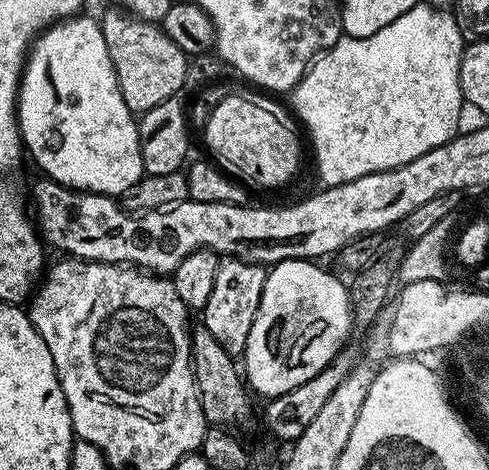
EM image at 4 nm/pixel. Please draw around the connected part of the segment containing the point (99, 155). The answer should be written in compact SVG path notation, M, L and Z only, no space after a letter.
M73 16L65 21L57 22L55 26L48 27L33 41L20 79L20 93L16 100L16 123L20 125L20 141L24 144L27 157L33 158L44 169L41 171L47 177L54 179L58 184L69 186L72 190L82 190L90 194L123 196L127 190L134 188L134 184L138 184L145 175L140 151L140 131L132 110L126 108L126 100L122 100L114 64L110 64L110 52L106 52L106 36L102 36L99 21L95 17L93 19L84 17Z

